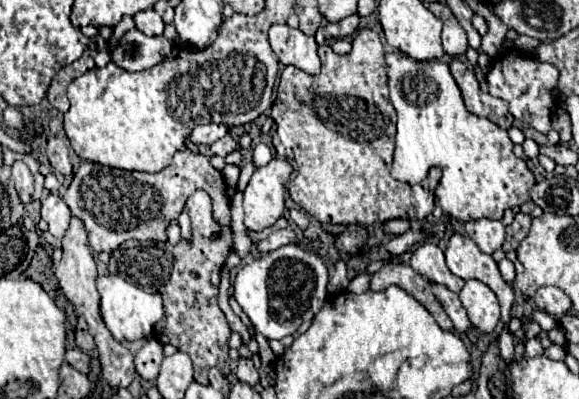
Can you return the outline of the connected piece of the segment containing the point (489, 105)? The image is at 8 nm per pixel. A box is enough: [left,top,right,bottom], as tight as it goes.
[450,59,514,129]

